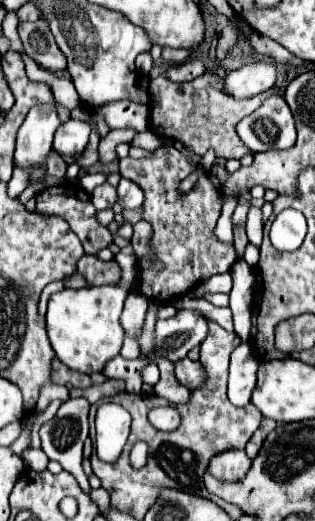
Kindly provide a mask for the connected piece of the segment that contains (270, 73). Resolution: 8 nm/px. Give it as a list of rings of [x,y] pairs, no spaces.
[[[256,61],[230,71],[224,77],[224,93],[234,99],[246,99],[268,91],[276,83],[276,67],[268,61]]]

